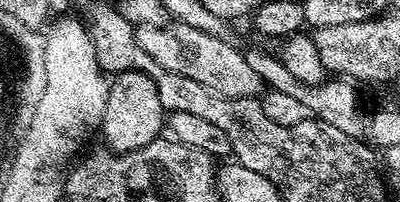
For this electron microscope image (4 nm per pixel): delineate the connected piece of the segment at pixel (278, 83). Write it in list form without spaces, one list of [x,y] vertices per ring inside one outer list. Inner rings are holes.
[[[245,53],[247,63],[251,63],[255,75],[259,75],[259,79],[264,86],[272,91],[283,91],[283,95],[291,95],[294,99],[299,99],[307,107],[311,107],[311,111],[316,120],[323,123],[331,123],[331,127],[339,127],[339,131],[343,131],[343,135],[351,135],[352,137],[361,139],[367,133],[367,112],[365,113],[365,105],[361,102],[361,93],[356,84],[349,79],[329,79],[324,85],[307,86],[303,82],[295,79],[290,71],[287,71],[281,62],[280,56],[269,53]]]

